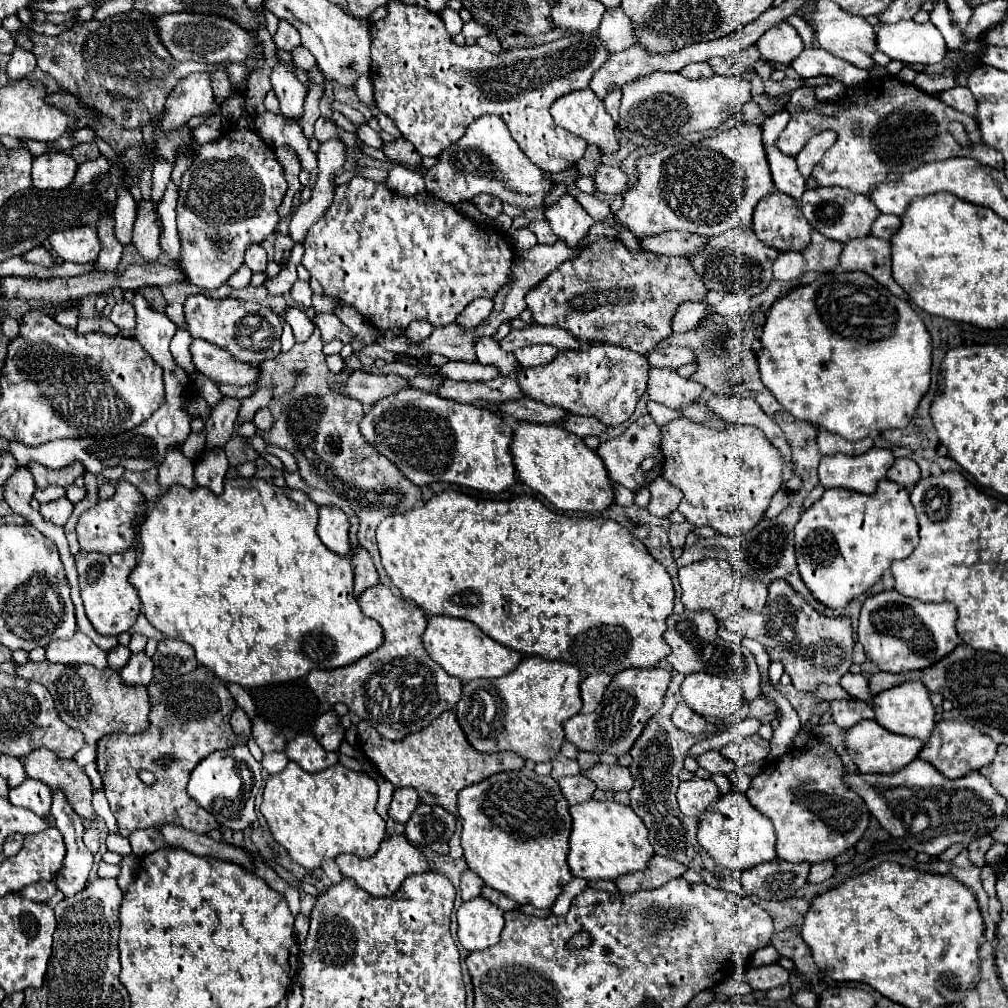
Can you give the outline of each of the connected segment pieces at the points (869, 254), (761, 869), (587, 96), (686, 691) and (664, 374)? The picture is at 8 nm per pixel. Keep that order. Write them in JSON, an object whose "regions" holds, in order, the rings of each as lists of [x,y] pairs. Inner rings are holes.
{"regions":[[[[872,235],[848,241],[840,253],[844,271],[864,271],[896,297],[904,297],[904,289],[896,285],[890,271],[890,243]]],[[[774,859],[744,871],[742,887],[748,893],[758,895],[762,899],[784,901],[794,897],[796,891],[806,883],[810,867],[812,865],[806,865],[806,861],[790,863],[790,861]]],[[[590,89],[562,95],[552,103],[550,115],[562,129],[604,149],[604,153],[618,151],[614,121],[606,113],[604,103]]],[[[690,673],[680,685],[686,705],[702,717],[728,717],[744,705],[738,681],[708,673]]],[[[648,369],[648,397],[670,409],[698,401],[704,387],[692,379],[682,379],[674,369]]]]}

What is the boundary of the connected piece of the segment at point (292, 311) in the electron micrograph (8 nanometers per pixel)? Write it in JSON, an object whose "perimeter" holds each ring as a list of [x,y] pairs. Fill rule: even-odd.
{"perimeter":[[[288,307],[280,317],[292,327],[296,343],[306,341],[312,335],[312,331],[314,331],[314,323],[306,317],[302,307]]]}

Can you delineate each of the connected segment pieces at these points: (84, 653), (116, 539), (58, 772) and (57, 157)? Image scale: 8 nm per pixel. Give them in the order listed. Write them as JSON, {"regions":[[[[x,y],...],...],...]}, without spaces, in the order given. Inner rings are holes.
{"regions":[[[[76,633],[72,639],[58,639],[46,647],[46,661],[50,663],[66,663],[66,665],[80,665],[90,663],[96,669],[104,669],[106,653],[98,649],[90,637]]],[[[118,481],[116,495],[112,499],[96,503],[92,509],[88,509],[80,517],[80,521],[76,525],[80,549],[98,551],[98,553],[120,553],[120,551],[128,549],[130,545],[134,545],[134,539],[136,539],[134,523],[138,519],[138,511],[146,513],[146,501],[144,501],[142,493],[134,485],[130,485],[126,481]]],[[[34,749],[22,759],[22,763],[28,777],[64,791],[80,817],[90,819],[94,815],[90,779],[74,761],[60,759],[56,753],[50,753],[50,749]]],[[[48,151],[34,157],[32,183],[38,189],[66,189],[76,173],[76,161],[64,153]]]]}

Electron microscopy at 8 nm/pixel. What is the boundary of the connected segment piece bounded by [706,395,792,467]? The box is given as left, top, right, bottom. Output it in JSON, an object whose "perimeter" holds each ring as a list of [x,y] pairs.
{"perimeter":[[[712,395],[708,399],[706,407],[724,421],[740,423],[740,425],[754,425],[760,431],[764,431],[768,441],[782,453],[784,461],[792,467],[790,447],[784,439],[782,429],[766,413],[762,413],[760,405],[754,399],[736,399],[736,397],[730,397],[730,395]]]}

